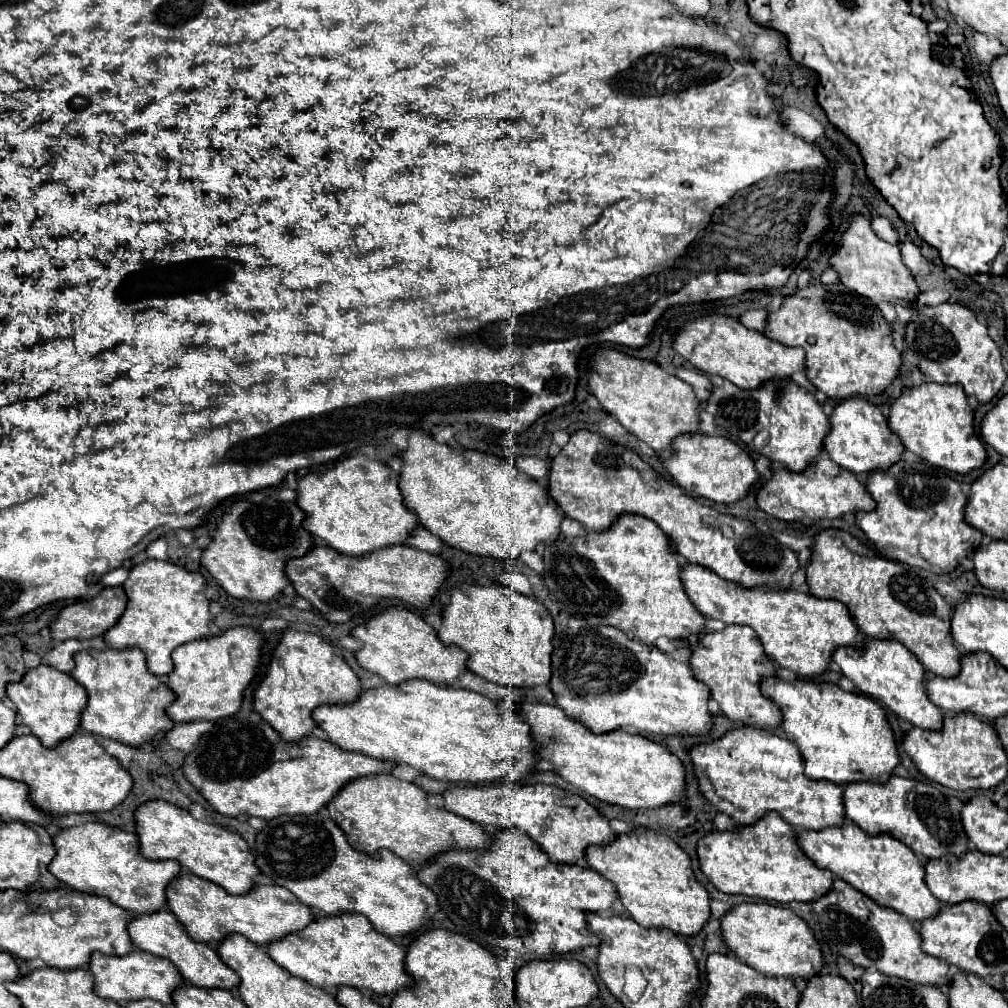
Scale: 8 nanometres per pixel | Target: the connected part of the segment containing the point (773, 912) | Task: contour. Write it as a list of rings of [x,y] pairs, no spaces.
[[[742,903],[736,905],[722,919],[722,937],[730,951],[746,961],[752,969],[768,977],[800,977],[804,981],[820,975],[824,969],[824,957],[814,931],[794,911],[768,905],[768,903]]]

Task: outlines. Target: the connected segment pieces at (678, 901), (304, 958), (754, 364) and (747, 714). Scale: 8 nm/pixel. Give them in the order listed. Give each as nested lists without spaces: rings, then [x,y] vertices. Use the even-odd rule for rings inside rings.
[[[642,831],[642,837],[616,835],[606,847],[590,847],[586,863],[616,885],[622,905],[644,929],[668,929],[680,937],[692,937],[710,919],[710,897],[696,881],[690,857],[662,833]]]
[[[342,913],[336,917],[318,915],[306,929],[268,945],[268,955],[294,977],[314,987],[334,991],[338,987],[368,989],[378,995],[394,995],[400,989],[414,987],[414,979],[404,969],[406,949],[390,937],[378,933],[374,925],[358,913]]]
[[[710,315],[688,323],[676,337],[674,349],[698,371],[718,375],[742,389],[758,389],[766,381],[790,381],[794,371],[806,371],[804,351],[774,343],[764,333],[746,329],[738,319]]]
[[[728,625],[720,633],[702,635],[702,641],[698,643],[698,647],[690,657],[690,667],[696,679],[708,685],[712,699],[718,701],[718,705],[722,707],[722,713],[728,719],[740,721],[742,725],[750,725],[758,729],[780,727],[782,723],[780,707],[772,703],[760,689],[760,683],[772,675],[778,677],[778,671],[772,665],[772,659],[764,653],[764,647],[758,635],[750,627]]]

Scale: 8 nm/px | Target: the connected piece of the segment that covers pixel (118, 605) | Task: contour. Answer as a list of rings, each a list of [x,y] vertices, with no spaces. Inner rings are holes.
[[[106,587],[98,597],[88,601],[78,601],[60,611],[58,619],[52,623],[52,639],[90,639],[104,635],[124,613],[126,591],[124,587]]]

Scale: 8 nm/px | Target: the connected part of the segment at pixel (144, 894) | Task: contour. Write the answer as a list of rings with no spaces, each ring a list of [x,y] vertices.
[[[82,823],[62,829],[54,837],[54,845],[56,857],[48,867],[54,877],[76,891],[108,897],[112,903],[134,915],[162,911],[166,907],[168,883],[182,873],[182,867],[176,861],[150,861],[142,857],[138,837],[134,833],[102,823]]]

